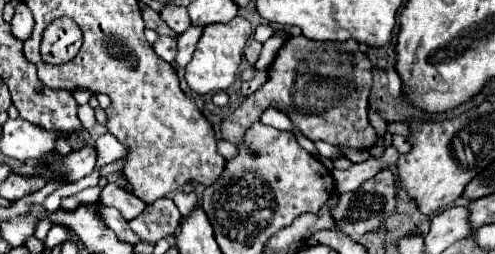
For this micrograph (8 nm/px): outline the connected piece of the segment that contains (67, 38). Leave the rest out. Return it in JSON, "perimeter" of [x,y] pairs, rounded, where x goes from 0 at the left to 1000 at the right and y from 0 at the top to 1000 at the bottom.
{"perimeter":[[[115,75],[85,142],[85,236],[91,248],[135,248],[164,185],[164,114],[143,75]]]}

